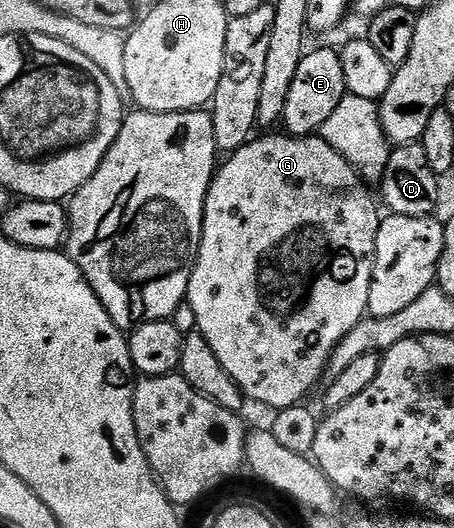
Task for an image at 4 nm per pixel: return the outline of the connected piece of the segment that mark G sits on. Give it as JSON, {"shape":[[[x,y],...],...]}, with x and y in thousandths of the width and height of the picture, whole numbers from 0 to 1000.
{"shape":[[[617,254],[617,256],[619,256],[619,258],[584,258],[584,259],[579,259],[579,261],[577,261],[577,265],[566,265],[566,263],[568,263],[568,261],[557,261],[557,263],[551,263],[551,267],[548,267],[548,271],[546,271],[546,273],[540,273],[540,275],[537,275],[537,277],[535,277],[535,278],[533,278],[533,280],[529,280],[529,282],[526,282],[526,284],[518,284],[518,286],[515,286],[515,288],[507,288],[507,290],[502,290],[502,295],[500,295],[500,301],[498,301],[498,303],[504,303],[504,305],[500,305],[500,307],[498,307],[498,311],[496,311],[496,305],[493,305],[493,309],[489,309],[489,311],[487,311],[487,313],[485,313],[485,316],[480,316],[480,318],[478,318],[478,320],[476,320],[476,324],[471,324],[471,330],[469,330],[469,343],[465,343],[465,345],[463,345],[463,348],[460,348],[460,366],[458,366],[458,367],[456,367],[456,375],[454,375],[454,377],[452,377],[452,411],[449,411],[449,413],[447,413],[447,436],[445,436],[445,438],[443,438],[443,464],[441,464],[441,466],[438,466],[438,481],[436,481],[436,483],[434,483],[434,494],[432,494],[432,496],[430,496],[430,504],[427,504],[427,506],[425,506],[425,509],[423,509],[423,511],[421,511],[421,534],[419,534],[419,536],[416,536],[416,557],[414,557],[414,563],[412,563],[412,572],[414,572],[414,574],[416,574],[416,578],[419,578],[419,580],[421,580],[421,587],[430,587],[430,610],[432,610],[432,612],[434,612],[434,627],[436,627],[436,629],[441,629],[441,633],[443,633],[443,638],[447,638],[447,640],[449,640],[449,644],[452,644],[452,646],[454,646],[454,648],[456,648],[456,655],[465,655],[465,663],[474,663],[474,678],[482,678],[482,688],[487,688],[487,691],[489,691],[489,693],[491,693],[491,701],[500,701],[500,708],[509,708],[509,716],[511,716],[511,718],[513,718],[513,720],[515,720],[515,723],[520,723],[520,725],[522,725],[522,729],[526,729],[526,733],[529,733],[529,735],[531,735],[531,744],[535,744],[535,746],[537,746],[537,748],[540,748],[540,752],[544,752],[544,754],[546,754],[546,756],[548,756],[548,758],[551,758],[551,759],[555,759],[555,763],[557,763],[557,758],[559,758],[559,761],[562,761],[562,763],[566,763],[566,765],[586,765],[586,769],[588,769],[588,771],[593,771],[593,773],[601,773],[601,775],[599,775],[599,777],[617,777],[617,775],[621,775],[621,773],[639,773],[639,771],[641,771],[641,769],[650,769],[650,767],[652,767],[652,765],[661,765],[661,763],[665,763],[665,759],[670,759],[670,758],[672,758],[672,756],[674,756],[674,754],[672,754],[672,752],[670,752],[670,750],[672,750],[672,748],[676,748],[676,746],[678,746],[678,742],[681,742],[681,741],[685,741],[685,739],[687,739],[687,735],[689,735],[689,733],[694,733],[694,731],[696,731],[696,727],[698,727],[698,725],[703,725],[703,727],[700,727],[700,729],[705,729],[705,727],[707,727],[707,725],[709,725],[709,720],[707,720],[707,710],[709,710],[709,712],[711,712],[711,714],[714,714],[714,712],[716,712],[716,710],[718,710],[718,705],[720,705],[720,699],[722,699],[722,695],[725,695],[725,680],[727,680],[727,678],[729,678],[729,670],[731,670],[731,669],[733,669],[733,665],[736,665],[736,663],[738,663],[738,655],[747,655],[747,648],[749,648],[749,646],[751,646],[751,644],[753,644],[753,642],[756,642],[756,640],[758,640],[758,636],[762,636],[762,634],[764,634],[764,633],[773,633],[773,625],[782,625],[782,617],[784,617],[784,616],[786,616],[786,614],[789,614],[789,612],[791,612],[791,610],[793,610],[793,608],[795,608],[795,606],[800,606],[800,604],[806,604],[806,598],[808,598],[808,593],[811,593],[811,587],[813,587],[813,559],[815,559],[815,557],[817,557],[817,527],[819,527],[819,525],[822,525],[822,498],[824,498],[824,496],[826,496],[826,458],[828,458],[828,456],[830,456],[830,445],[833,445],[833,443],[835,443],[835,428],[837,428],[837,426],[839,426],[839,420],[841,420],[841,415],[844,415],[844,402],[841,402],[841,396],[839,396],[839,394],[837,394],[837,392],[835,392],[835,386],[833,386],[833,381],[830,381],[830,379],[828,379],[828,377],[826,377],[826,371],[824,371],[824,379],[826,379],[826,381],[822,381],[822,371],[819,371],[819,367],[817,367],[817,366],[813,366],[813,356],[815,356],[815,350],[813,350],[813,348],[811,348],[811,347],[806,347],[806,343],[802,343],[802,341],[797,341],[797,337],[795,337],[795,333],[793,333],[793,330],[791,330],[791,328],[789,328],[789,326],[784,326],[784,324],[782,324],[782,322],[780,322],[780,318],[778,318],[778,316],[775,316],[775,314],[773,314],[773,307],[764,307],[764,299],[756,299],[756,292],[747,292],[747,284],[738,284],[738,282],[736,282],[736,280],[731,280],[731,277],[729,277],[729,275],[727,275],[727,273],[722,273],[722,271],[720,271],[720,267],[718,267],[718,265],[709,265],[709,263],[707,263],[707,259],[705,259],[705,256],[698,256],[698,254],[692,254],[692,256],[685,256],[685,258],[641,258],[641,256],[634,256],[634,254]]]}

